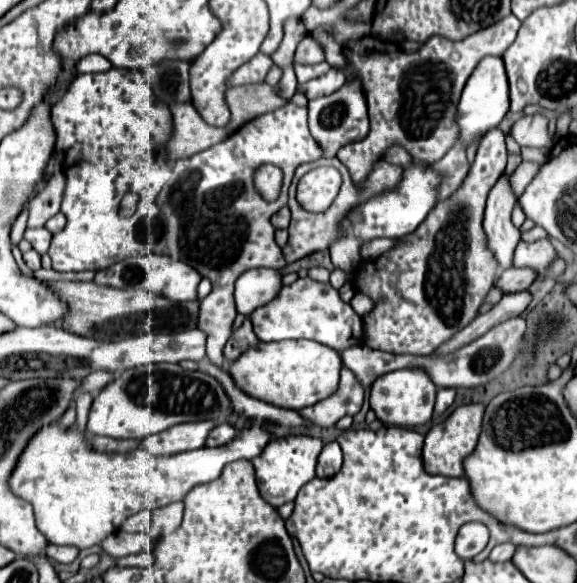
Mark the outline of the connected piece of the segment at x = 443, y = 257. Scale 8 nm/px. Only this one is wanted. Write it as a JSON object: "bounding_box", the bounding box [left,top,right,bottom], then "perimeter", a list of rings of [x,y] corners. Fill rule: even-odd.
{"bounding_box":[352,127,506,355],"perimeter":[[[496,127],[480,139],[476,159],[462,181],[462,185],[444,201],[438,201],[434,209],[430,209],[426,221],[418,225],[418,229],[406,237],[402,237],[396,247],[382,253],[374,261],[364,261],[354,269],[352,285],[356,291],[368,295],[374,303],[374,309],[362,317],[364,323],[364,343],[372,349],[380,349],[394,355],[430,355],[444,341],[448,341],[456,331],[464,329],[476,315],[478,309],[492,289],[498,277],[498,261],[486,243],[486,233],[482,229],[484,205],[488,191],[494,181],[506,169],[506,143],[504,133]]]}

